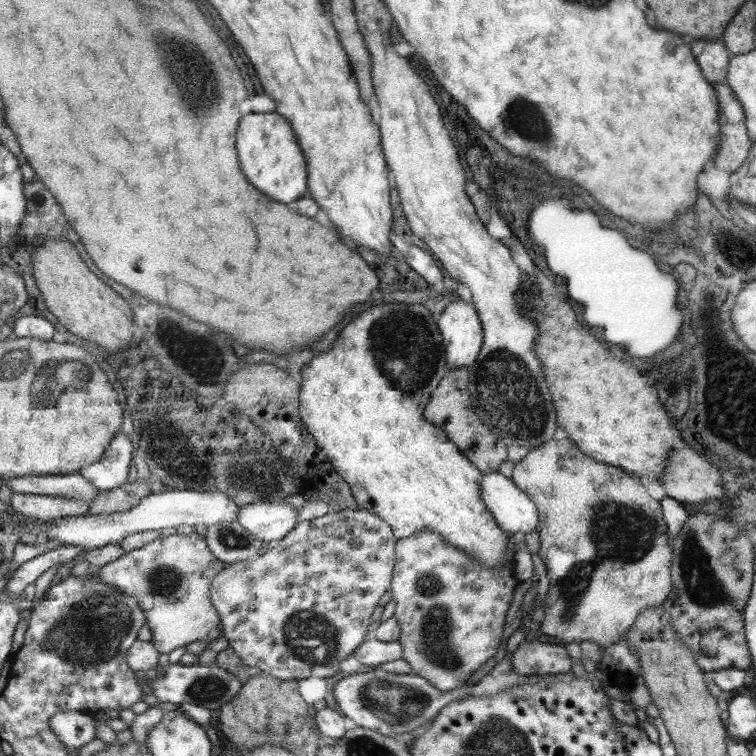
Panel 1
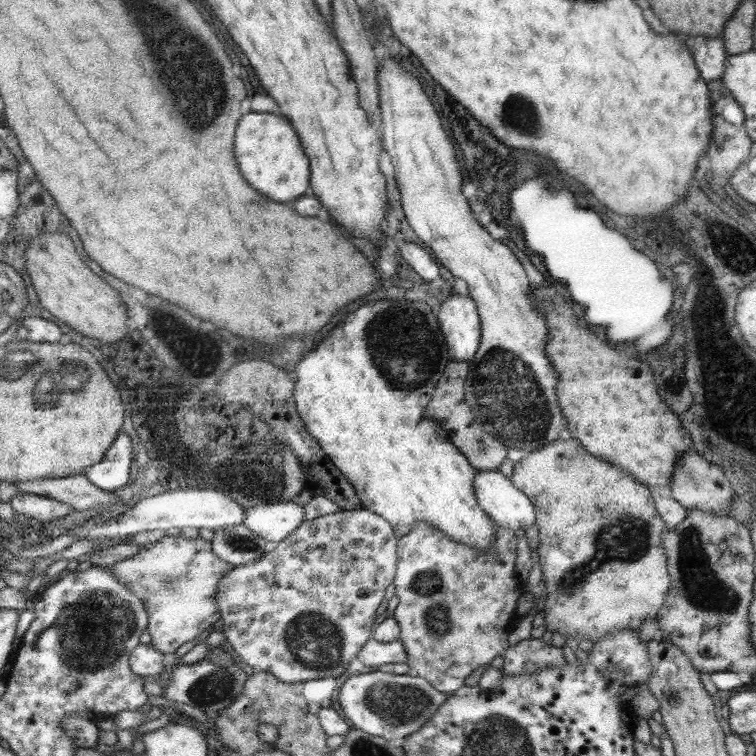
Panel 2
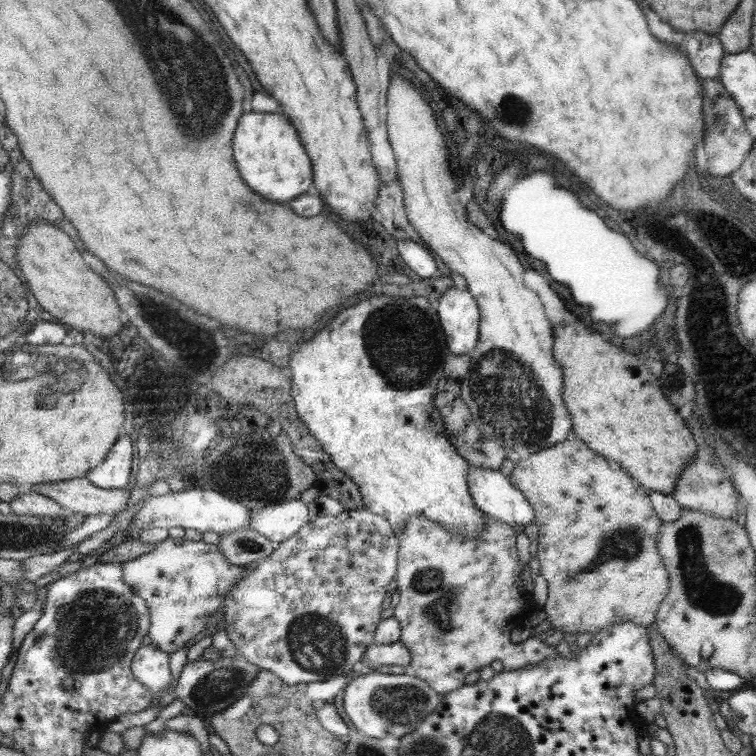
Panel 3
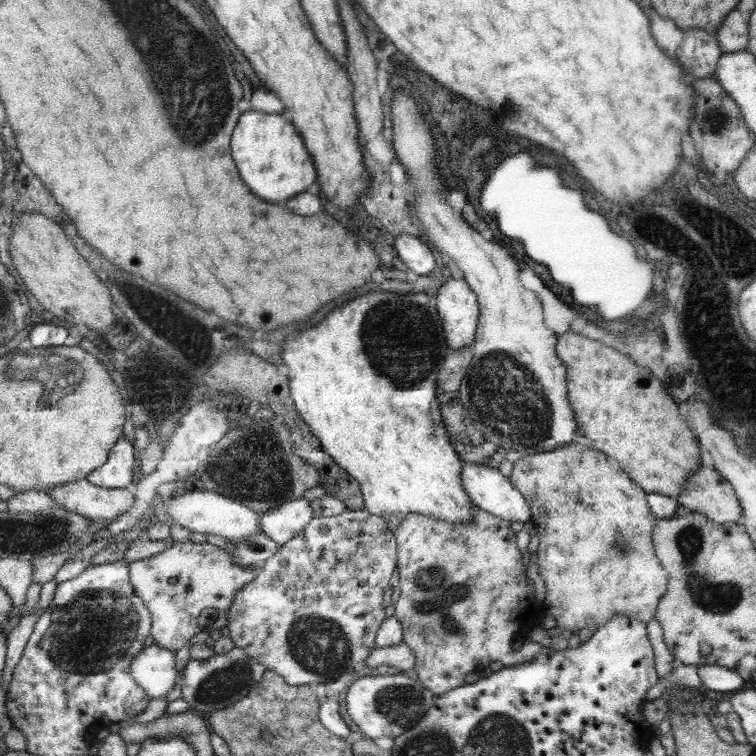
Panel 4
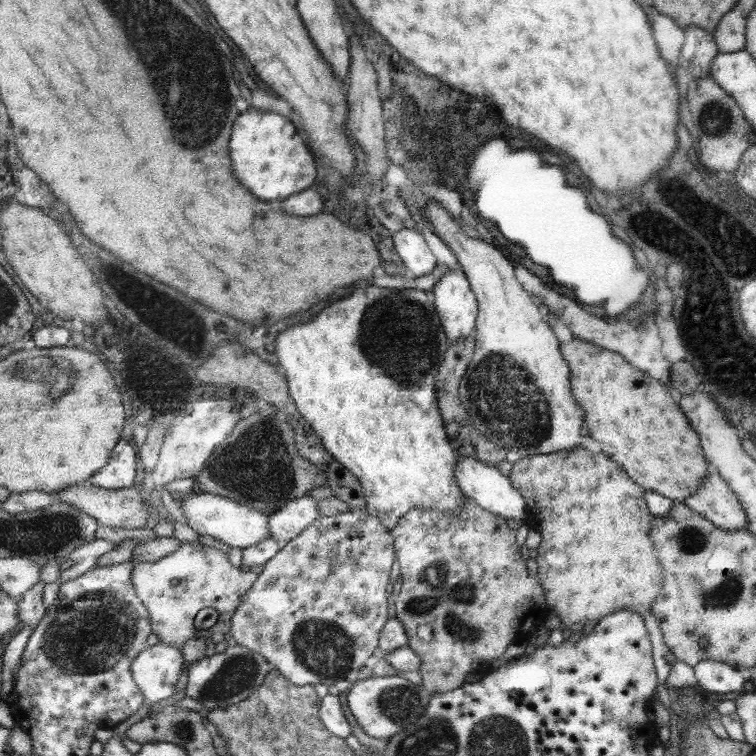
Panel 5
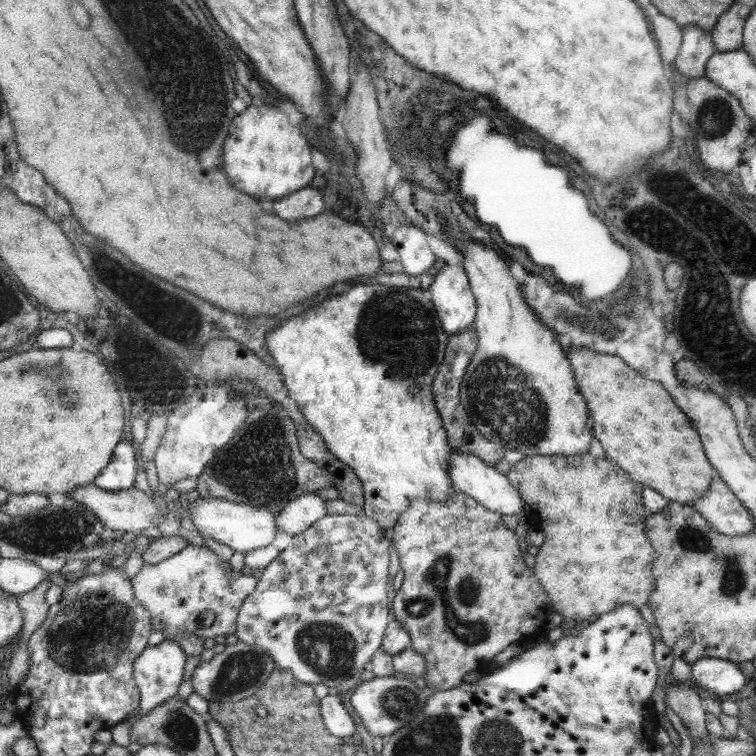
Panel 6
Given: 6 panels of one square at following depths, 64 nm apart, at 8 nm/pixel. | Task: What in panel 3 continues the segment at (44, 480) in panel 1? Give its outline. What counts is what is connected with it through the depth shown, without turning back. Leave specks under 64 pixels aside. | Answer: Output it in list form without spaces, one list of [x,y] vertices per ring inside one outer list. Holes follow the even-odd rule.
[[[71,478],[59,482],[41,482],[31,486],[31,491],[53,499],[63,507],[66,513],[83,514],[113,514],[125,509],[130,490],[105,490],[93,486],[87,478]]]

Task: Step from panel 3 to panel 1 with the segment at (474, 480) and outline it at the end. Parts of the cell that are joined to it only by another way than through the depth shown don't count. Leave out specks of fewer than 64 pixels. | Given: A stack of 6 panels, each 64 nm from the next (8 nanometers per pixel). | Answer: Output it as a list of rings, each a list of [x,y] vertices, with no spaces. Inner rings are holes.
[[[498,472],[481,477],[481,491],[485,506],[492,513],[501,530],[531,532],[540,522],[536,504],[510,478]]]

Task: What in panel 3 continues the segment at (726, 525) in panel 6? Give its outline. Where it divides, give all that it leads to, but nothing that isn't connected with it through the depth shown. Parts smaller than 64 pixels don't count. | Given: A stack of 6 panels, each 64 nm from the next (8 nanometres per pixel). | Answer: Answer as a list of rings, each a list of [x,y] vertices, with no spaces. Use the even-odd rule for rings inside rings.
[[[694,457],[694,460],[685,466],[679,478],[677,478],[676,489],[671,496],[680,504],[681,509],[703,511],[715,518],[735,518],[739,497],[735,493],[734,486],[723,470],[719,470],[716,464],[707,464],[703,460]]]

